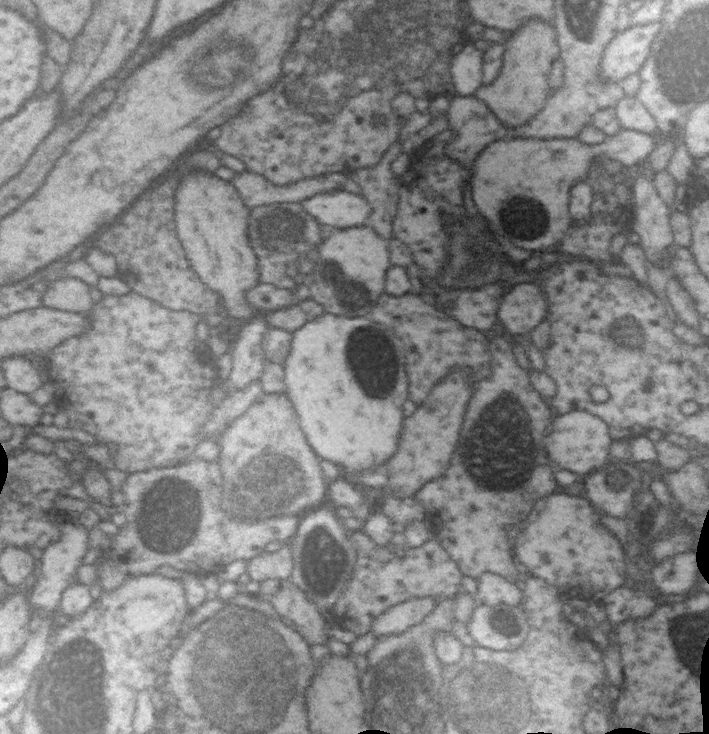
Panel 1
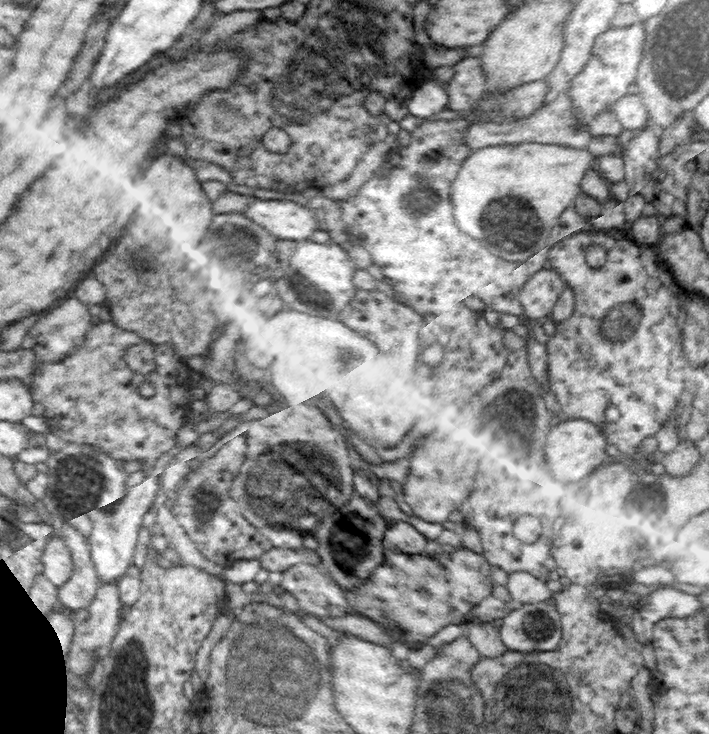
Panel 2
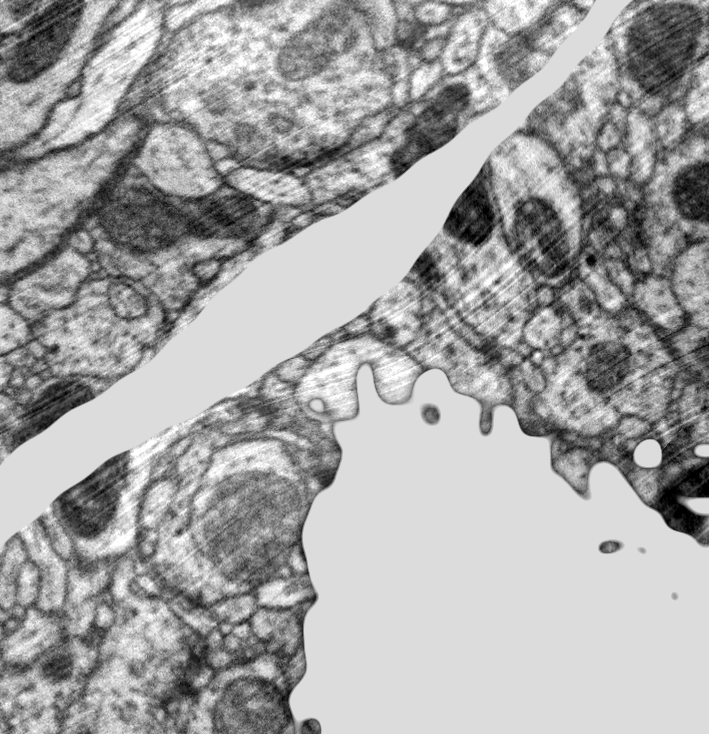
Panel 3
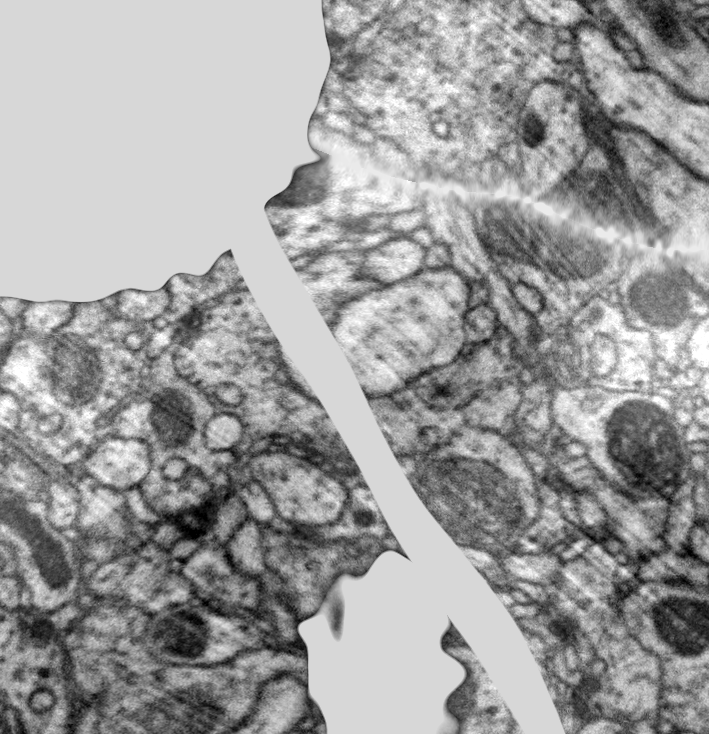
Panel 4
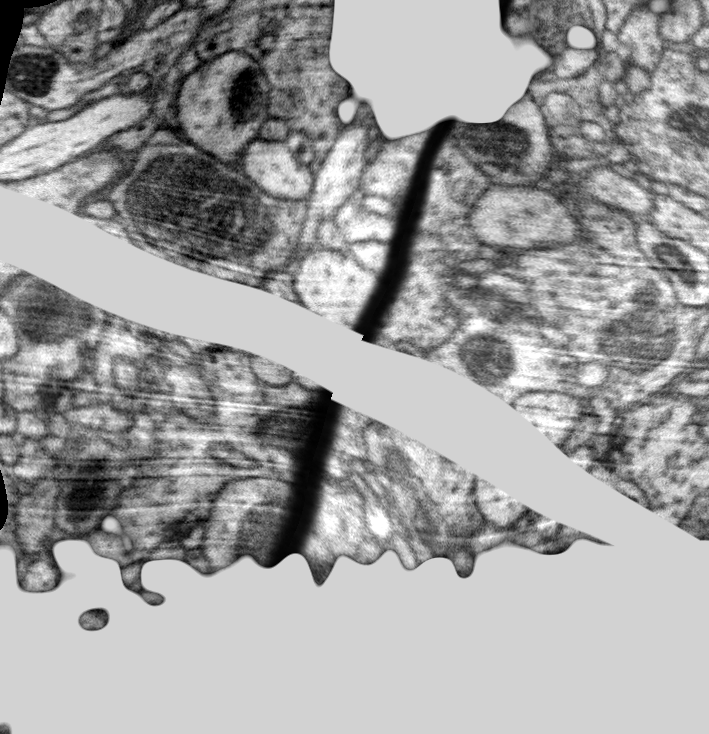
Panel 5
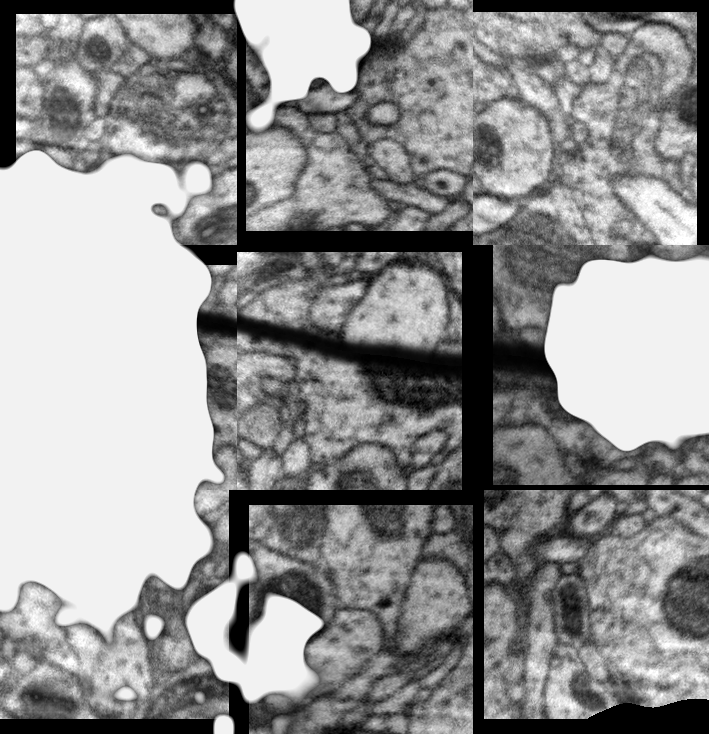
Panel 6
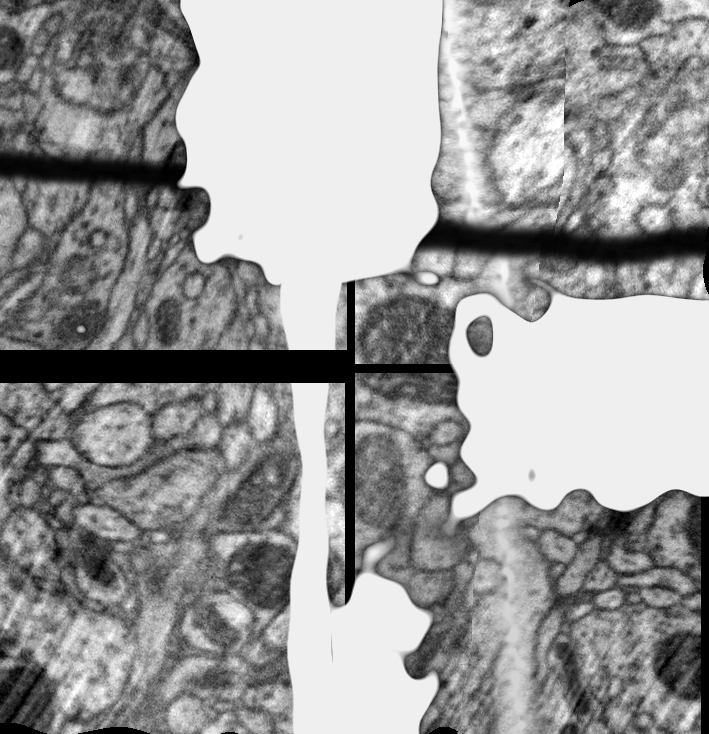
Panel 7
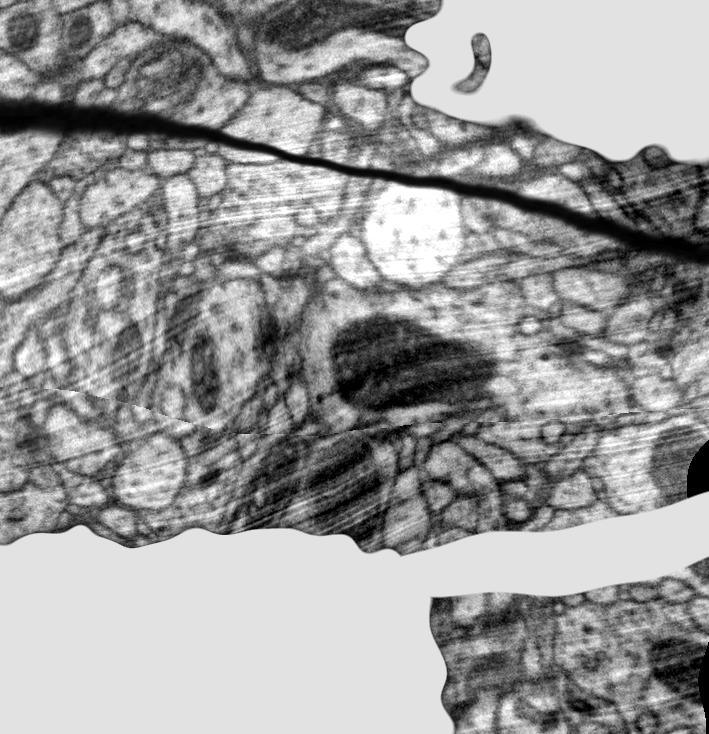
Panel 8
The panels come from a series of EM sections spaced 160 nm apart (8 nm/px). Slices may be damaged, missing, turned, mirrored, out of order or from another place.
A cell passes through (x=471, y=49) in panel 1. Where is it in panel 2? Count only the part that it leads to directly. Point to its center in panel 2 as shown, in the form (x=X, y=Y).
(x=429, y=99)

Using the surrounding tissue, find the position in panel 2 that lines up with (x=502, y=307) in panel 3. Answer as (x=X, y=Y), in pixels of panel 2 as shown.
(x=459, y=283)

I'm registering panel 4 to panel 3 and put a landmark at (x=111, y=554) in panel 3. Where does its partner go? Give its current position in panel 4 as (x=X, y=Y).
(x=627, y=518)

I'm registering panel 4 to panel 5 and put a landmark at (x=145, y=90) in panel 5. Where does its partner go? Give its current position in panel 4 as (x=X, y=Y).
(x=623, y=75)

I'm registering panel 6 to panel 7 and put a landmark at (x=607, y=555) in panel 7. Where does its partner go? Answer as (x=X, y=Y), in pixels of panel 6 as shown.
(x=649, y=478)

